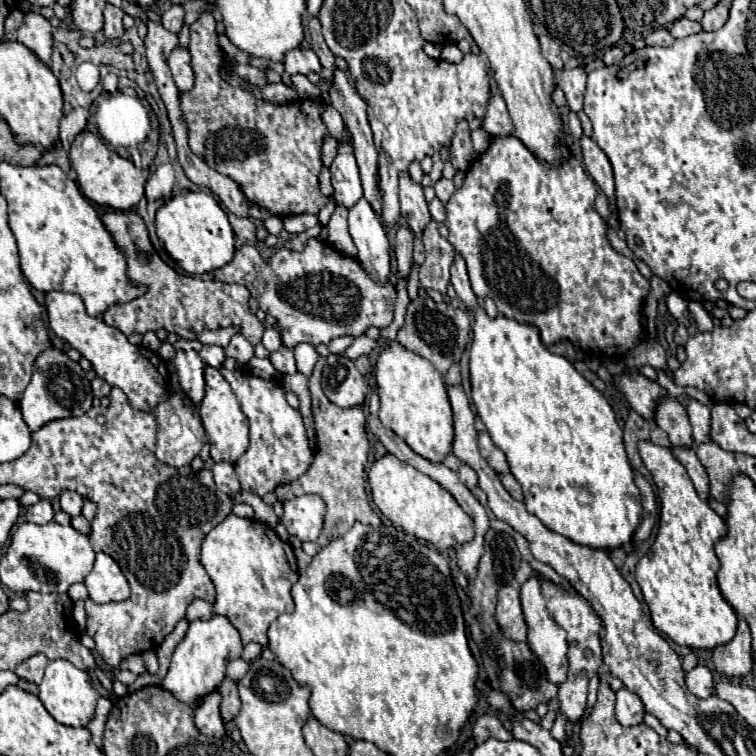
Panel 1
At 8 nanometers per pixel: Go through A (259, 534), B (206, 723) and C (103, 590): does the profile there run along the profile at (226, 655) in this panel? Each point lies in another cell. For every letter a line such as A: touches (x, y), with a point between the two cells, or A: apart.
A: touches (232, 626)
B: touches (204, 696)
C: apart

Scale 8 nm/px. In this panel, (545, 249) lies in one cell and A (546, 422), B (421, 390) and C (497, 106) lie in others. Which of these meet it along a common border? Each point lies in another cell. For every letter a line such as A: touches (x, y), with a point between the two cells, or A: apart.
A: touches (526, 324)
B: apart
C: touches (501, 135)

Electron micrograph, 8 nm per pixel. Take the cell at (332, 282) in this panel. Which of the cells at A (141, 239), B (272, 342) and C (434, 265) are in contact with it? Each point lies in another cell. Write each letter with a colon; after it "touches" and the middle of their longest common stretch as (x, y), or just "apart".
A: touches (238, 284)
B: touches (280, 335)
C: apart

